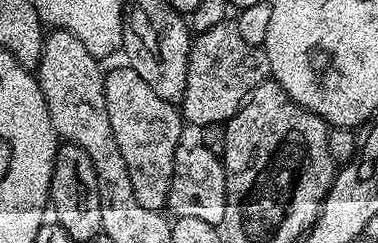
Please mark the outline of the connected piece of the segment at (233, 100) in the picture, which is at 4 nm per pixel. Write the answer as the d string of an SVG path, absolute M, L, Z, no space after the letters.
M226 21L215 29L200 32L192 40L187 65L185 95L179 101L179 110L186 124L194 123L204 129L212 123L222 125L239 110L250 93L267 78L270 78L269 62L264 50L247 45L239 33L236 22Z

